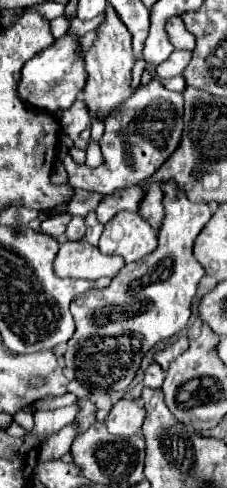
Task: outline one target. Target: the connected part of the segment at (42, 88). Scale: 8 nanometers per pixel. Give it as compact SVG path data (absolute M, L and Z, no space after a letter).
M62 36L42 54L36 54L28 64L24 64L18 82L18 94L22 102L28 102L34 108L46 112L54 112L58 108L66 110L70 104L74 104L84 84L86 84L86 70L84 70L84 58L78 54L78 38Z

